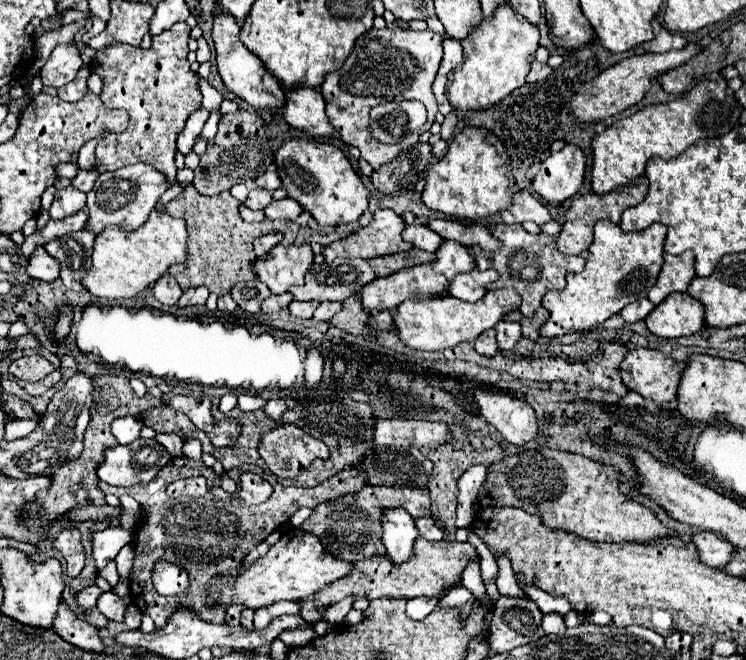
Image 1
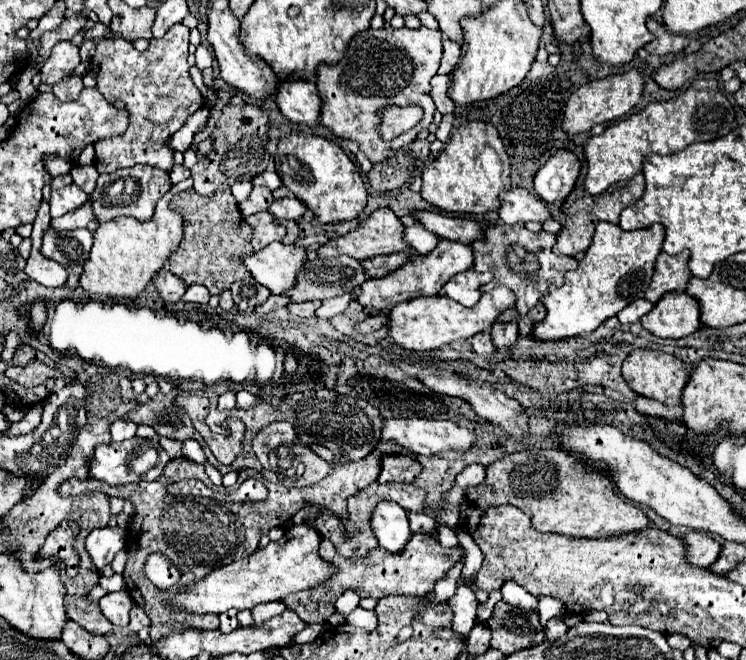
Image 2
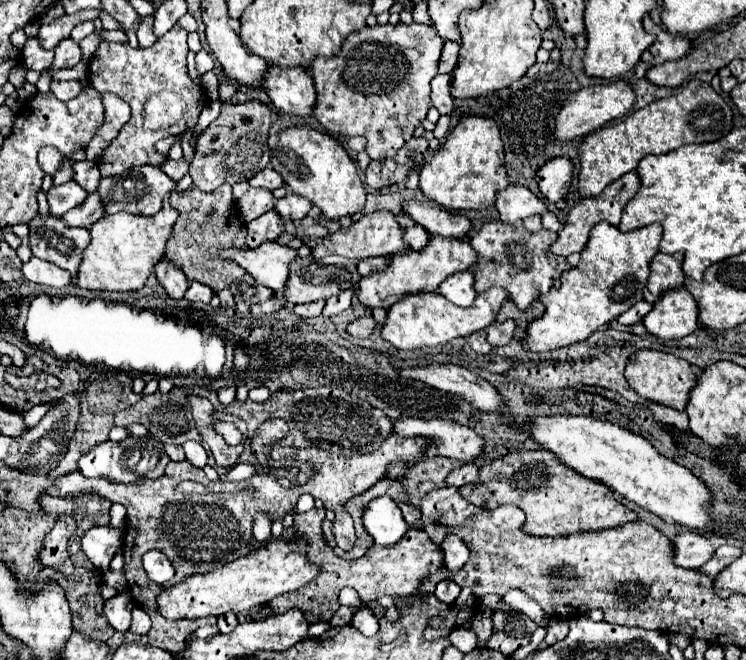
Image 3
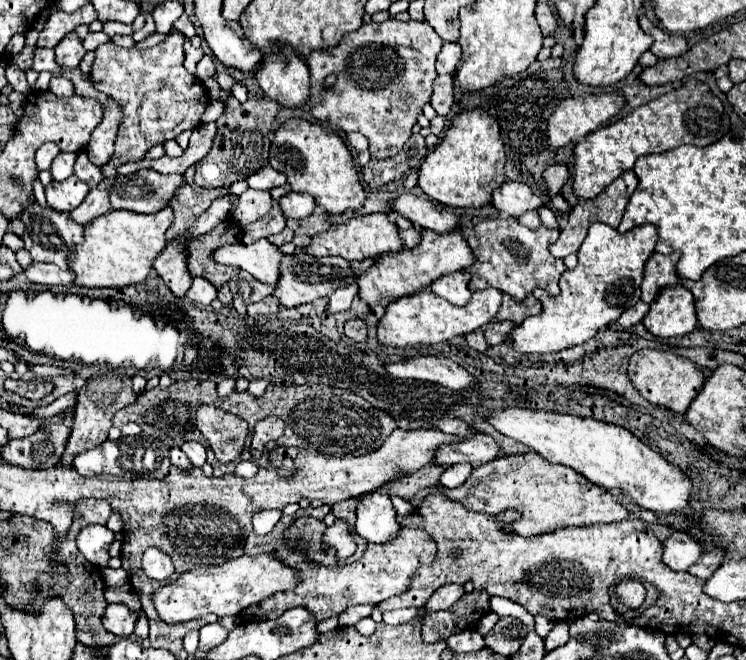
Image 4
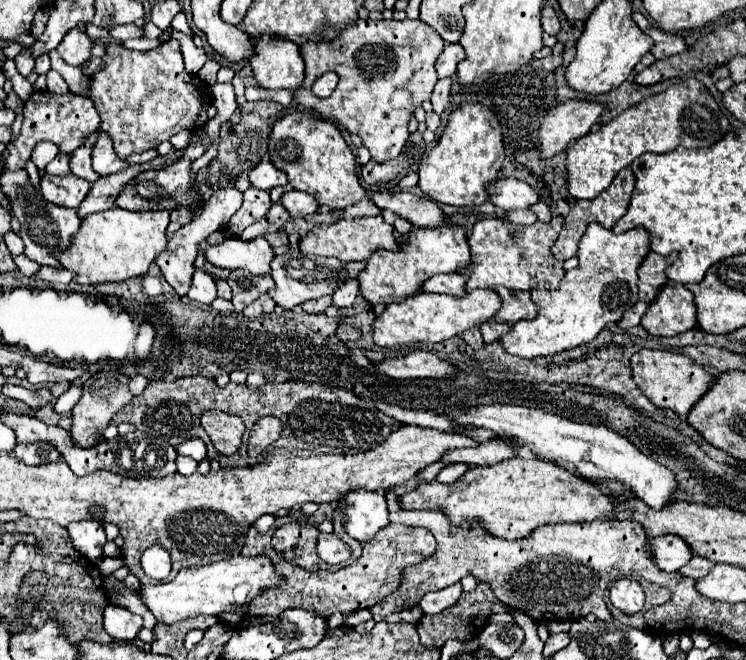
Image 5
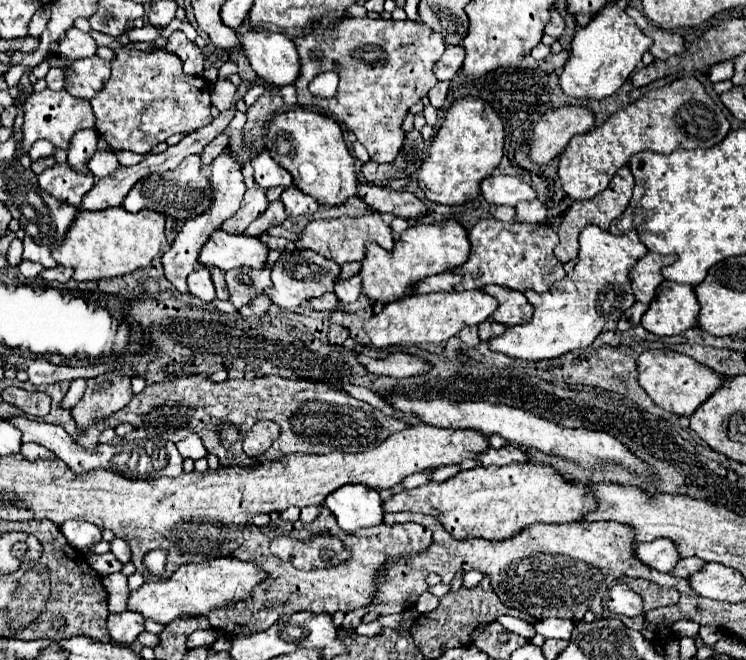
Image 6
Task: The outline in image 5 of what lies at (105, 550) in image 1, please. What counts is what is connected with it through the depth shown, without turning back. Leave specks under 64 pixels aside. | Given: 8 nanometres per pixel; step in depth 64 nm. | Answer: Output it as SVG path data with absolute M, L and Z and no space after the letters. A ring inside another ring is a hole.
M82 520L82 522L70 522L66 526L70 540L74 548L86 556L88 560L98 560L102 556L102 546L106 544L104 528L94 520Z

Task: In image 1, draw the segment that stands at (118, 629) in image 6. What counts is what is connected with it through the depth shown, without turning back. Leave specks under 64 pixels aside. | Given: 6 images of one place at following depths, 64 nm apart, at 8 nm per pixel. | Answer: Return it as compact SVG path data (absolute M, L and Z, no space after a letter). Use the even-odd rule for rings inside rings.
M104 592L100 598L98 598L98 610L108 618L108 620L114 620L114 622L124 622L124 612L126 608L130 606L132 598L130 596L118 596L114 592Z

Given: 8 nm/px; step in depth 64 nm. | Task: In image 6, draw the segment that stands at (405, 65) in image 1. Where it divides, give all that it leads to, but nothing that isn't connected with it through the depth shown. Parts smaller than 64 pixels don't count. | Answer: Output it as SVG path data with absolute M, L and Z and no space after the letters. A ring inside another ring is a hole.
M346 16L340 20L340 24L316 24L308 36L302 36L300 40L294 40L298 58L300 58L300 76L296 78L296 90L298 90L298 104L306 108L318 108L324 110L328 116L334 116L340 120L350 132L356 134L358 142L368 150L370 158L374 162L392 162L396 154L402 148L404 132L402 132L402 120L408 114L408 108L416 102L420 102L422 96L428 94L428 90L438 82L432 74L434 62L442 56L446 42L440 34L432 32L428 26L412 20L396 22L396 20L370 20L370 18L350 18ZM320 72L336 72L340 76L338 92L332 98L316 98L308 92L308 84L312 78L316 78Z

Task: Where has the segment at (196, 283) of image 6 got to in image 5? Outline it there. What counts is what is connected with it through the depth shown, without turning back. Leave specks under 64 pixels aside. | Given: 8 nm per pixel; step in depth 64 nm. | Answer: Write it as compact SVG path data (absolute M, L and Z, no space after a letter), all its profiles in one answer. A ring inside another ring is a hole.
M196 270L192 276L192 286L188 290L188 298L200 304L210 304L216 298L216 284L208 272Z

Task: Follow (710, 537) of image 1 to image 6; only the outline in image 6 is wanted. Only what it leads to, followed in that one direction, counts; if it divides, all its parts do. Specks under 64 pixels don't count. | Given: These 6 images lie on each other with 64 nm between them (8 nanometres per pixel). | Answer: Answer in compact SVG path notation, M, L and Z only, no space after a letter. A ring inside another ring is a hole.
M652 540L636 546L636 560L658 572L670 572L680 560L676 546L670 540Z

